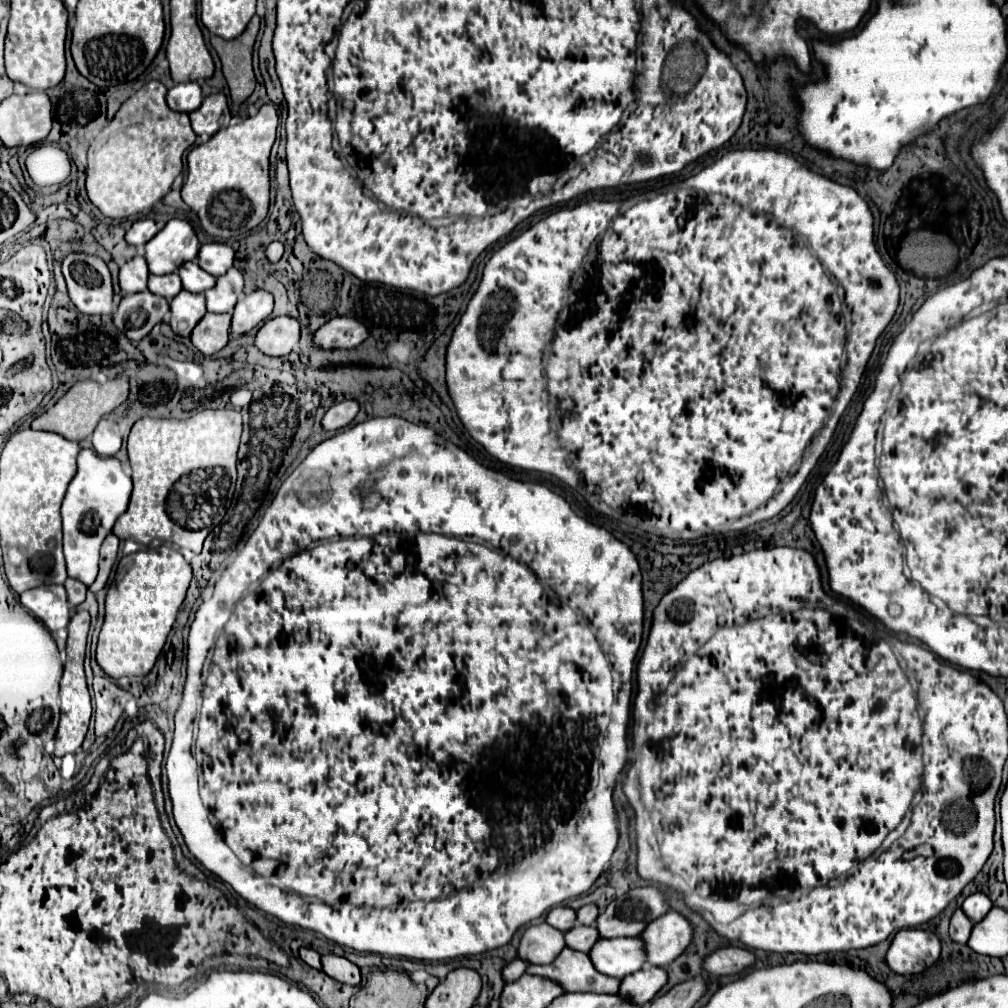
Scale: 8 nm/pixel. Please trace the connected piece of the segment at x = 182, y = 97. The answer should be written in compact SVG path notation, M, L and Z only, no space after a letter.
M182 82L168 90L166 102L176 112L192 112L202 104L202 90L196 82Z

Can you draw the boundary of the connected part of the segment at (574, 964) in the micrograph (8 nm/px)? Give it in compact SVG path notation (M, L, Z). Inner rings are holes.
M564 948L548 966L528 966L526 974L550 978L566 992L616 994L620 986L620 980L600 976L600 972L592 968L592 962L586 952L576 952L572 948Z

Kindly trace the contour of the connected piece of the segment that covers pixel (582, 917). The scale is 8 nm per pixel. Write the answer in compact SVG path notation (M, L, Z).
M588 904L588 906L582 906L578 912L576 912L576 920L580 924L586 924L586 926L592 926L596 922L596 916L598 916L598 908L594 904Z

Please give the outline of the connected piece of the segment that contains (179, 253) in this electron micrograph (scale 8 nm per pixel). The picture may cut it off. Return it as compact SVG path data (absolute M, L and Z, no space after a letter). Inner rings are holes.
M170 220L150 242L146 242L150 274L170 274L198 256L198 238L186 220Z

